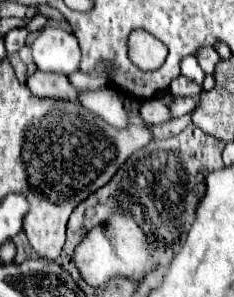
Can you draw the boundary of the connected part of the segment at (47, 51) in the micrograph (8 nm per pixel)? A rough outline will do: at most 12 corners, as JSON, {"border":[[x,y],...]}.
{"border":[[44,28],[32,44],[38,70],[70,76],[80,46],[62,28]]}

